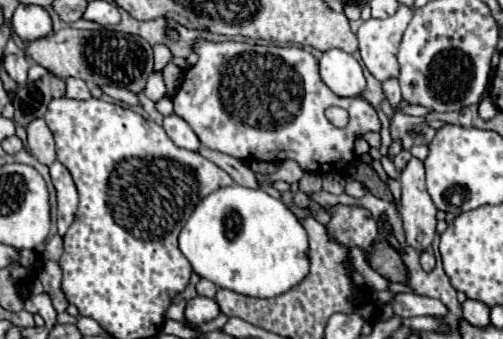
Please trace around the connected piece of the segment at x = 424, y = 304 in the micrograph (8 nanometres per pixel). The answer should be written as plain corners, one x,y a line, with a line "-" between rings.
398,293
390,305
394,313
400,317
418,317
418,315
444,317
448,313
448,307
442,301
436,301
432,297
422,297
416,293

